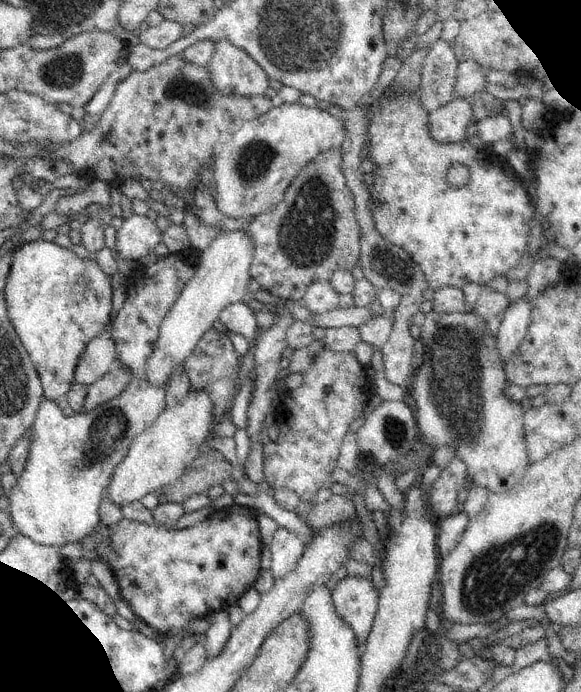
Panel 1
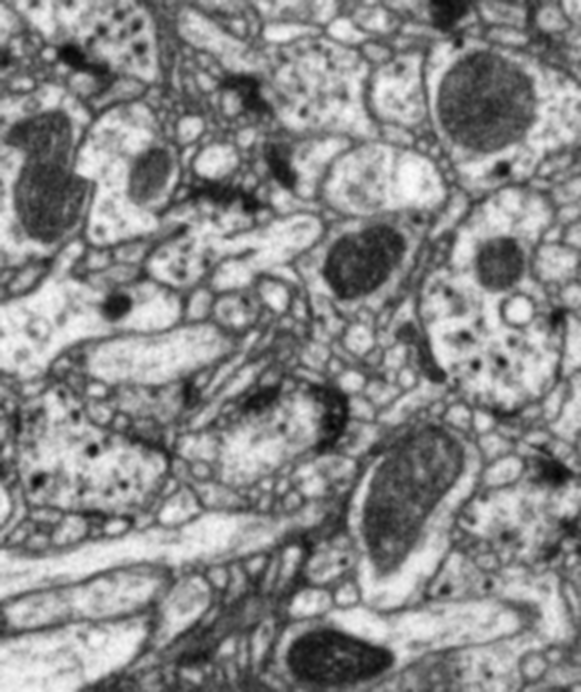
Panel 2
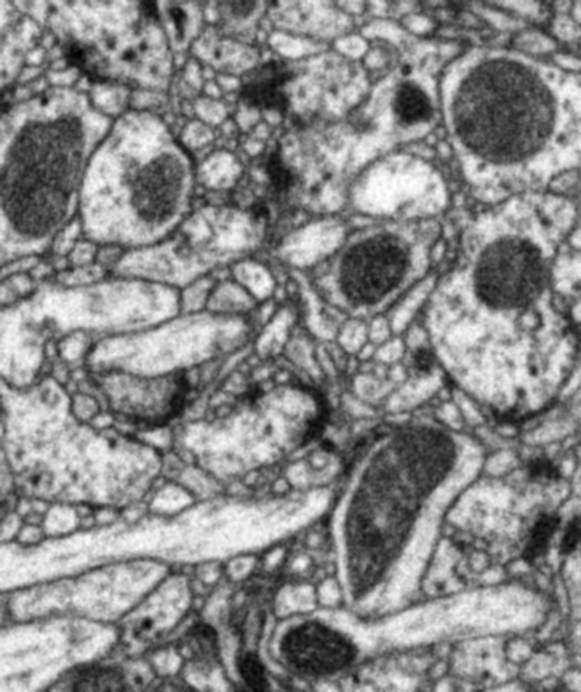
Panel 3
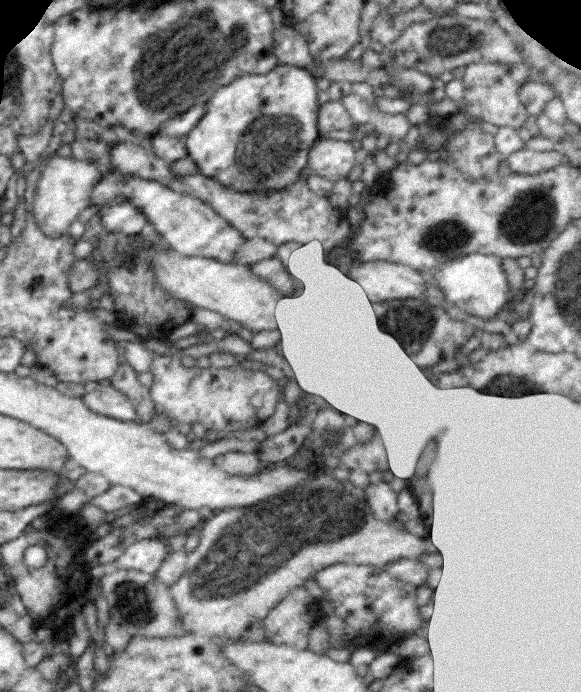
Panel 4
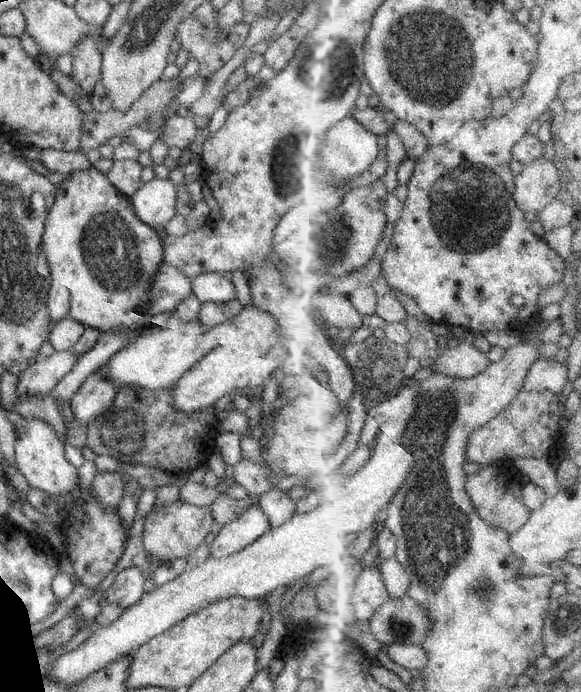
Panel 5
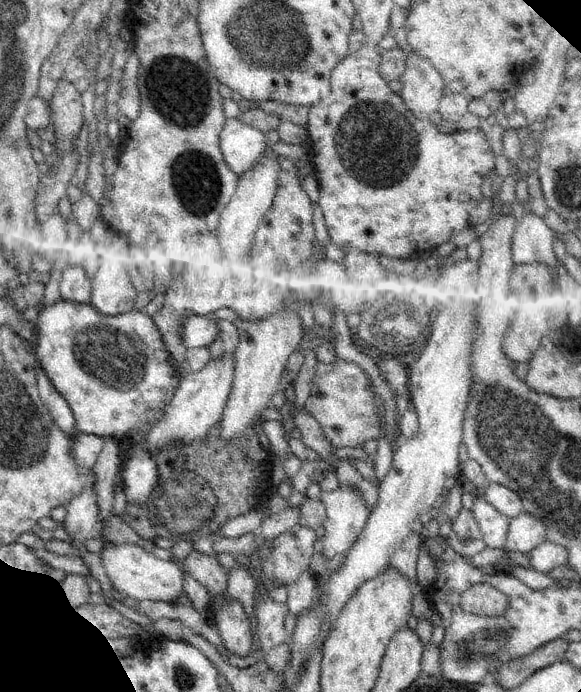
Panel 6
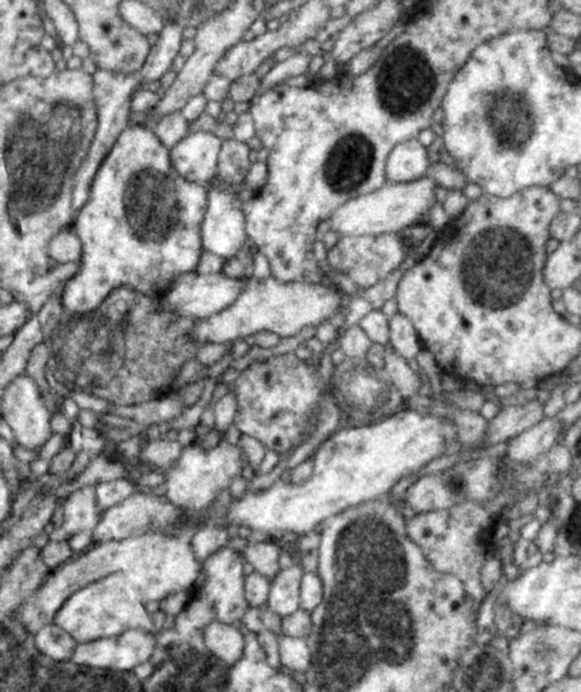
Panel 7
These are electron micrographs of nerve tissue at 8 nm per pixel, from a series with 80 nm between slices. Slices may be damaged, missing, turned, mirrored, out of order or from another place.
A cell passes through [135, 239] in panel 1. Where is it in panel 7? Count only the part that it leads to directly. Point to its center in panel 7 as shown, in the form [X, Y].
[195, 156]

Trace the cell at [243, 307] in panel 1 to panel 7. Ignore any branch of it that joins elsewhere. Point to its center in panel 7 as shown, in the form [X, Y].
[223, 230]

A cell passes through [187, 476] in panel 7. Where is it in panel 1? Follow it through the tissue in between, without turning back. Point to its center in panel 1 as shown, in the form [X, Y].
[286, 548]

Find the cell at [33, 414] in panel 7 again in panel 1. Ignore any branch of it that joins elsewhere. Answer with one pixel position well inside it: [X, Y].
[56, 500]

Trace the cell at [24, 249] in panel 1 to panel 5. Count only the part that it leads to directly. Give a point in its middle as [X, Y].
[101, 259]

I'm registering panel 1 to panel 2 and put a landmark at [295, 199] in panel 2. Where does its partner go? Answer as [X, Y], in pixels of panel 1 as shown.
[216, 226]

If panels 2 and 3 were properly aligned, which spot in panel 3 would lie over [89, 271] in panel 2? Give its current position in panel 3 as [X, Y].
[78, 264]

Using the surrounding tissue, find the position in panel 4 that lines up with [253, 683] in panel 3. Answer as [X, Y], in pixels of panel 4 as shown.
[65, 599]

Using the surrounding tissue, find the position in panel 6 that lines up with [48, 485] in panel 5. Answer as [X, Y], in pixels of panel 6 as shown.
[151, 585]

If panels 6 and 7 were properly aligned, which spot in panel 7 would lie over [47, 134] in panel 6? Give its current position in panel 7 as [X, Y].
[284, 16]

